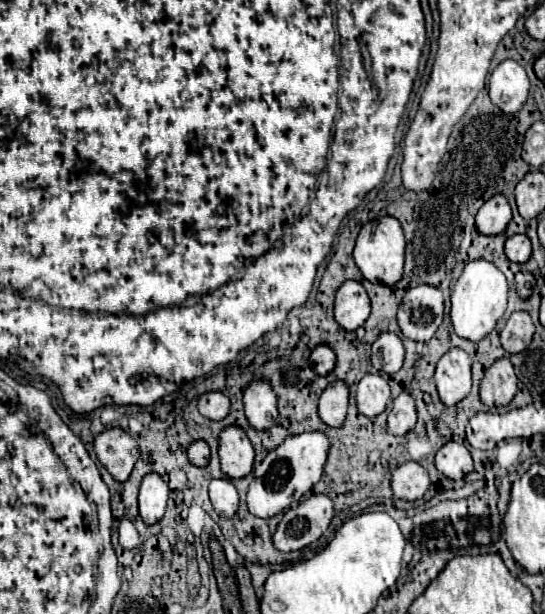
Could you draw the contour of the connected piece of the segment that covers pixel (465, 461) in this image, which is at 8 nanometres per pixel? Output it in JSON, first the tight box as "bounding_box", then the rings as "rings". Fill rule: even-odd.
{"bounding_box":[436,441,474,479],"rings":[[[448,441],[438,453],[436,453],[436,469],[450,477],[450,479],[462,479],[466,477],[474,465],[472,465],[472,457],[470,451],[454,441]]]}

